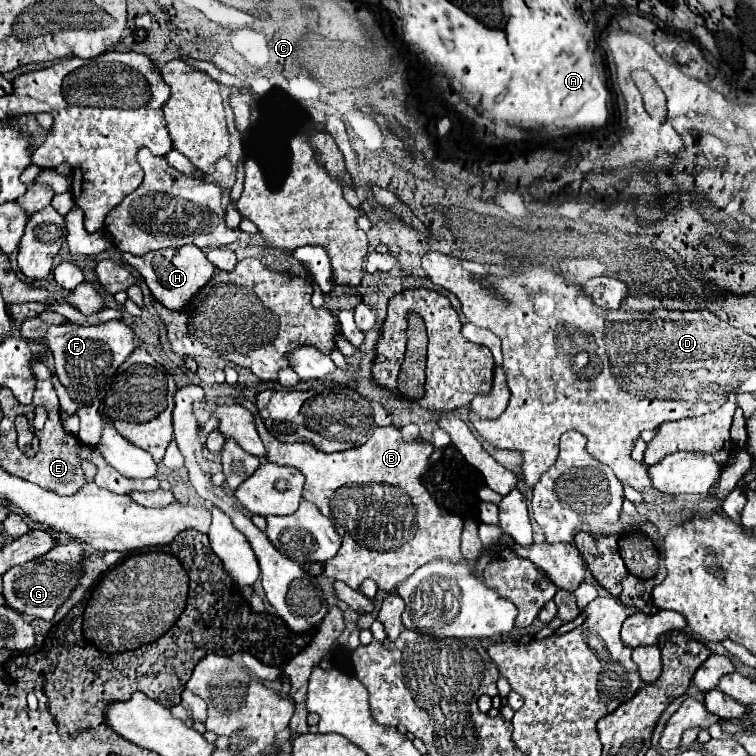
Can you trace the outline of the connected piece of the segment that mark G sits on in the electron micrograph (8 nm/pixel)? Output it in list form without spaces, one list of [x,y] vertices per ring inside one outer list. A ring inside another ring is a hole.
[[[68,542],[68,544],[58,544],[50,552],[46,552],[40,558],[34,558],[22,566],[10,568],[2,578],[4,578],[4,598],[6,604],[20,614],[26,616],[36,616],[42,620],[52,620],[56,610],[70,598],[72,590],[78,586],[80,576],[84,572],[82,566],[84,560],[84,544],[82,542]],[[30,566],[36,566],[36,574],[32,572]]]

